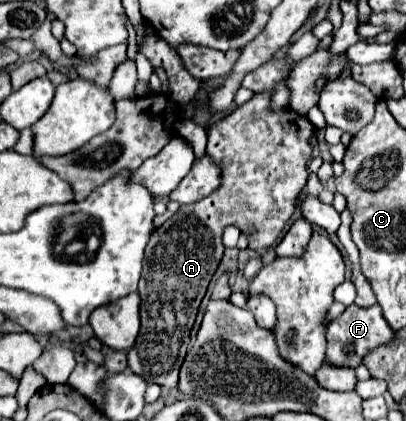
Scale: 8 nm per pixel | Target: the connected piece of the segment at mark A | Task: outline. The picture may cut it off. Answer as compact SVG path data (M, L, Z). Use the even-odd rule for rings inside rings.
M254 94L252 100L248 100L246 104L238 106L232 114L212 124L212 128L208 130L206 154L220 166L222 184L210 196L190 206L180 206L176 216L172 216L158 230L152 232L150 242L146 246L144 270L142 270L140 288L138 288L138 294L142 298L142 304L140 304L142 328L140 328L136 344L128 352L130 370L142 376L146 382L154 382L162 386L164 390L174 388L178 384L178 372L186 356L190 330L194 326L198 306L224 254L222 230L228 224L234 224L240 230L252 230L254 232L250 240L252 250L270 248L278 240L286 222L294 214L294 208L298 206L298 194L304 188L306 178L308 178L306 166L312 158L312 146L308 144L308 138L314 134L314 130L316 128L302 114L296 114L294 110L286 108L280 112L270 112L266 94Z

